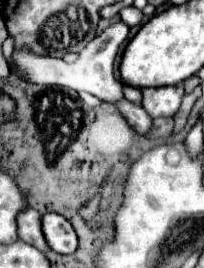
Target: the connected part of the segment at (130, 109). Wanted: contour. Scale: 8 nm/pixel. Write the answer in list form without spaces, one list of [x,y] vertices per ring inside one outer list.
[[[123,99],[123,101],[115,103],[115,105],[117,105],[117,109],[125,115],[125,119],[133,125],[133,129],[137,129],[137,131],[143,133],[143,135],[147,135],[147,133],[151,131],[153,119],[151,119],[151,115],[149,115],[143,107],[137,107],[137,105],[129,103],[127,99]]]

